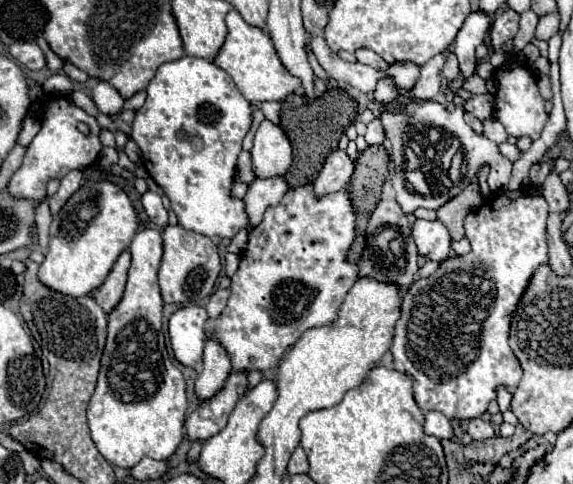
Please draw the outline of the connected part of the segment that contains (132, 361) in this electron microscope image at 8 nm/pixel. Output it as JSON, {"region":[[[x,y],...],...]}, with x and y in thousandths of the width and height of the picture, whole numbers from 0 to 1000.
{"region":[[[255,471],[241,479],[227,504],[230,550],[223,558],[220,603],[206,636],[188,649],[188,702],[178,736],[178,760],[171,777],[168,806],[154,835],[154,880],[161,893],[161,909],[175,938],[199,963],[230,967],[251,942],[269,950],[297,946],[318,913],[321,901],[321,864],[325,864],[325,785],[318,769],[300,752],[286,694],[279,686],[283,674],[283,612],[276,595],[276,554],[283,537],[283,475]]]}

